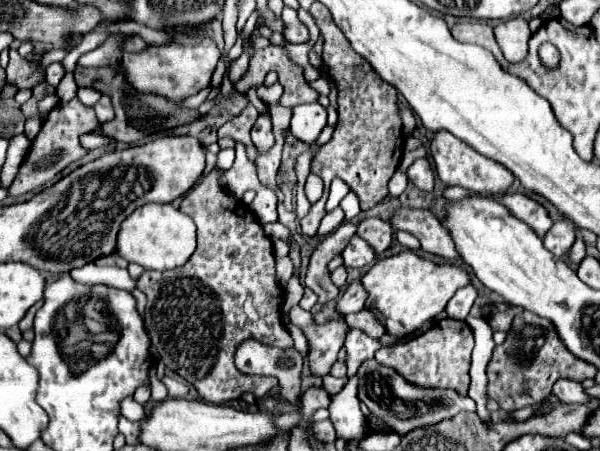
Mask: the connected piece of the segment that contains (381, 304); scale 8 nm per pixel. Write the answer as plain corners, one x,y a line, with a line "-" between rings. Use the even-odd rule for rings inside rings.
403,250
389,258
377,260
377,264
361,280
371,298
371,308
381,312
387,332
399,338
409,336
417,332
423,324
431,322
437,314
445,310
455,290
471,284
469,272
465,272
461,266
437,264
417,256
413,250

